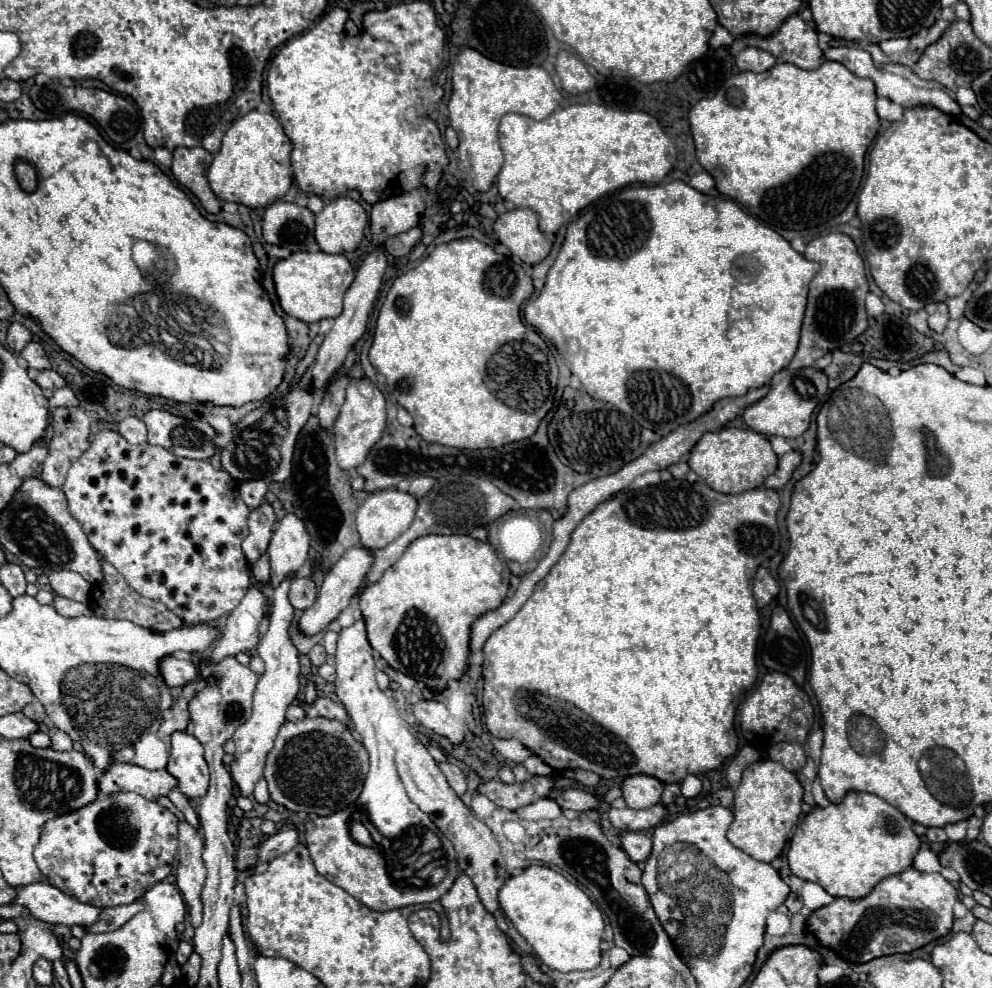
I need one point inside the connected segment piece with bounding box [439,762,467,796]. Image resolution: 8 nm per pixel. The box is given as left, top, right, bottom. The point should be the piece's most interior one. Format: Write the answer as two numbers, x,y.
454,774

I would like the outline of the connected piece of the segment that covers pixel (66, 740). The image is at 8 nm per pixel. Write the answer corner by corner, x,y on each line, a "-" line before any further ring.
51,728
51,748
53,750
71,750
73,740
59,728

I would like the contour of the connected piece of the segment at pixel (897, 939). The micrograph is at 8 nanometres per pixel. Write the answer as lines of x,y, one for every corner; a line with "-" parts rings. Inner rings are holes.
915,868
883,878
871,894
863,898
835,898
831,904
815,910
807,920
807,930
817,936
823,946
831,946
839,956
851,962
869,962
879,956
907,954
947,936
953,928
953,904
957,902
957,890
941,874
925,874

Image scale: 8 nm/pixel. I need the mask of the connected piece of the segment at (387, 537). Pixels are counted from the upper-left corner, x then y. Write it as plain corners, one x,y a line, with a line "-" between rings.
387,488
387,490
377,490
377,492
369,494
355,512
355,524
357,524
357,532
361,536
361,546
367,550
387,546
389,542
393,542
397,536
401,536
411,526
415,510
417,510
417,498
407,492

